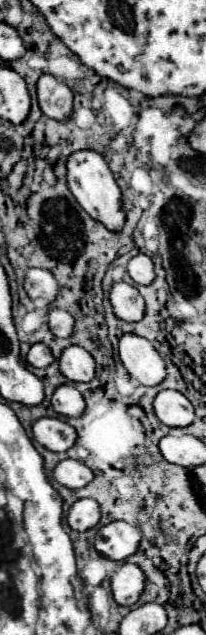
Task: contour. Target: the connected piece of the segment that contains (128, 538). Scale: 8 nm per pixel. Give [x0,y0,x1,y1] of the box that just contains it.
[95,522,141,560]

